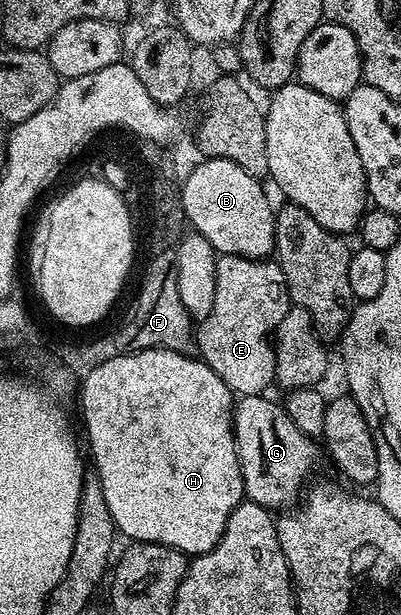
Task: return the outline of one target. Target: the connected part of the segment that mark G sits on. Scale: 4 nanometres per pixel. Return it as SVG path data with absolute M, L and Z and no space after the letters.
M267 395L240 396L234 402L235 446L243 472L243 492L246 500L263 505L272 511L283 511L300 500L301 494L308 484L307 476L319 465L321 445L316 438L307 437L305 431L301 431L297 427L297 423L293 423L293 419L289 419L289 415L283 410L283 406L278 400L270 401L269 398L270 396Z

